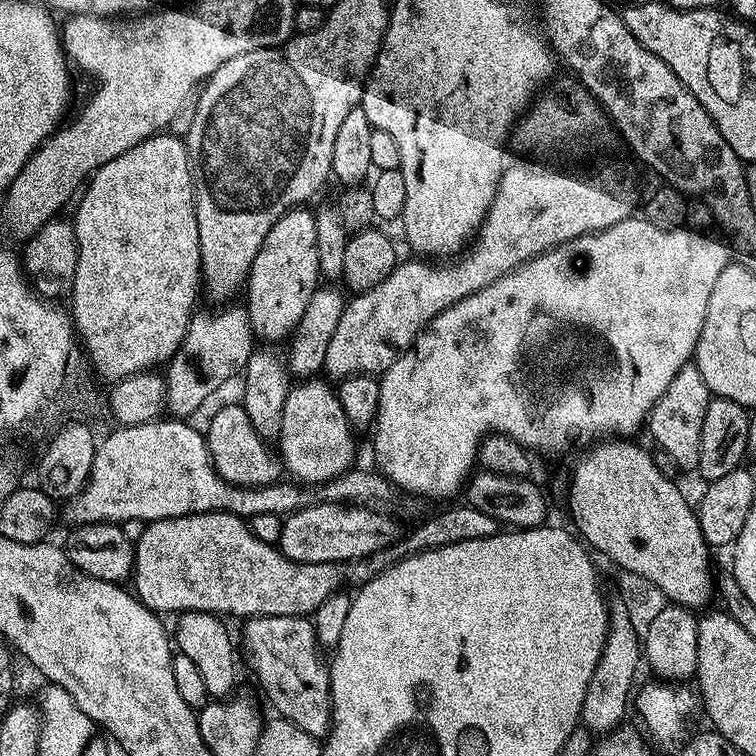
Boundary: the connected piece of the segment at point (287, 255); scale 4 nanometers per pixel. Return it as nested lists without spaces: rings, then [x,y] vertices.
[[[301,206],[291,208],[278,222],[274,222],[274,230],[266,234],[266,242],[262,242],[262,250],[258,250],[258,258],[254,258],[252,269],[248,272],[246,281],[246,291],[248,290],[248,300],[246,307],[248,317],[252,323],[252,331],[257,337],[260,336],[264,342],[280,342],[283,338],[291,337],[296,331],[298,322],[302,318],[302,313],[306,310],[306,302],[316,293],[318,285],[322,280],[322,273],[318,266],[318,238],[314,231],[315,215],[311,211],[307,212],[307,207]]]

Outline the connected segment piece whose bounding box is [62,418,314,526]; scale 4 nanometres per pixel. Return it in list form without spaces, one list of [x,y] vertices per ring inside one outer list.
[[[157,418],[141,424],[125,424],[113,427],[108,437],[101,439],[96,446],[93,464],[89,470],[86,485],[76,496],[63,505],[62,516],[69,520],[69,525],[82,524],[123,524],[130,518],[138,518],[145,522],[153,520],[178,518],[182,515],[200,515],[207,512],[229,512],[243,518],[251,518],[258,514],[274,514],[278,517],[289,516],[313,503],[313,489],[299,482],[277,482],[263,484],[260,488],[247,488],[237,484],[228,484],[214,470],[212,459],[208,453],[208,442],[203,431],[191,428],[184,418]]]

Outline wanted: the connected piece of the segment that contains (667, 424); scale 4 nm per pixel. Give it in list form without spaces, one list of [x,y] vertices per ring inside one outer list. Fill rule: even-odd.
[[[689,362],[678,370],[676,377],[666,386],[658,402],[650,410],[646,432],[656,439],[655,447],[674,458],[677,469],[695,470],[698,466],[698,442],[702,440],[702,418],[706,418],[706,406],[710,393],[695,363]]]

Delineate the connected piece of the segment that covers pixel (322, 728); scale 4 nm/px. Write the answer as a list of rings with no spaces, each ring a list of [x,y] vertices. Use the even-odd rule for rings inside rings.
[[[307,615],[292,617],[254,616],[243,621],[244,624],[244,652],[264,687],[270,703],[276,707],[277,717],[294,722],[306,734],[314,738],[327,736],[332,727],[332,695],[330,694],[329,665],[320,655],[322,649],[316,643],[316,631],[311,619]]]

